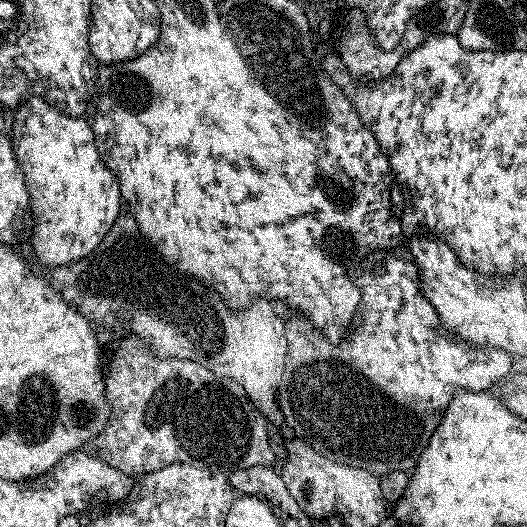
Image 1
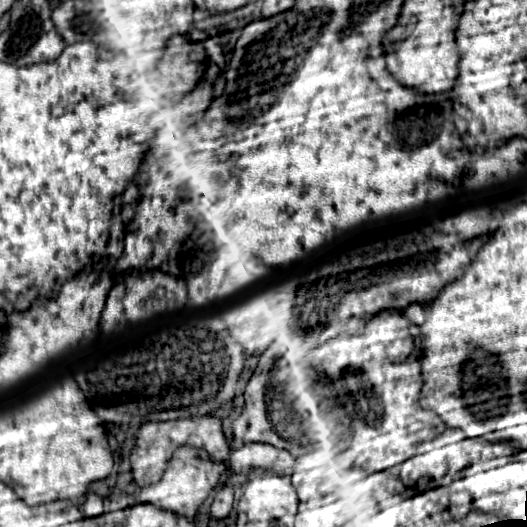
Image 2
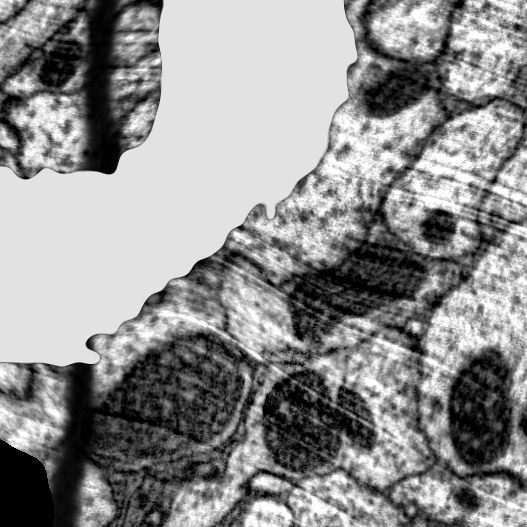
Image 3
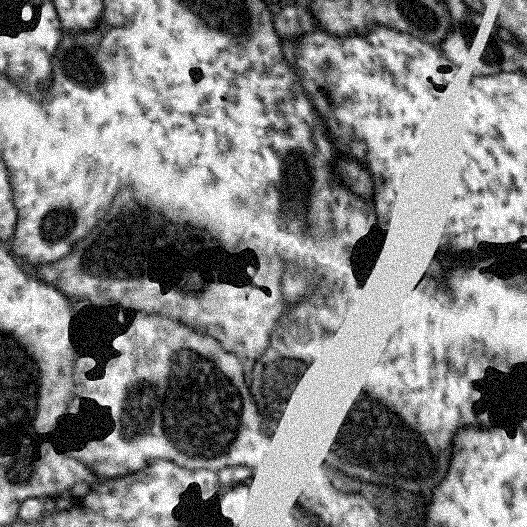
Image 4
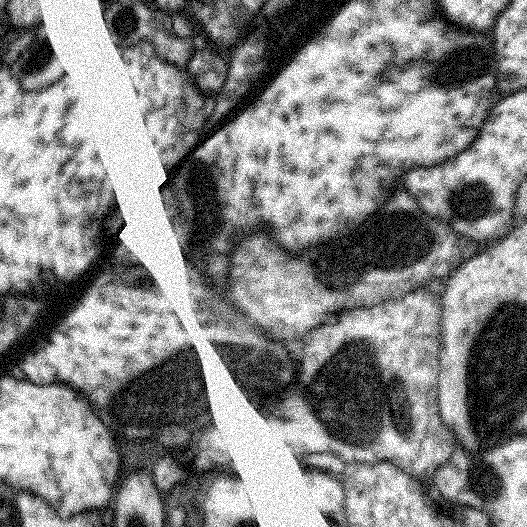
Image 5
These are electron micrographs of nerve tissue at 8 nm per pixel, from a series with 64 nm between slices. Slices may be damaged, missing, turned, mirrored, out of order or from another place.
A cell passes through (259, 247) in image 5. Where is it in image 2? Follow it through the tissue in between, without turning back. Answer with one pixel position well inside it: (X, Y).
(391, 254)

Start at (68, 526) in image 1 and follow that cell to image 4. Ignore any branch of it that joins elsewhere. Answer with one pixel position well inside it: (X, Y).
(31, 510)

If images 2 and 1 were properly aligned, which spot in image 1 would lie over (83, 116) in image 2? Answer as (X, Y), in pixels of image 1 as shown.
(435, 108)

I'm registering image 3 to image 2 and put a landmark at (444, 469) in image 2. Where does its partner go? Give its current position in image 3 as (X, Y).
(433, 505)

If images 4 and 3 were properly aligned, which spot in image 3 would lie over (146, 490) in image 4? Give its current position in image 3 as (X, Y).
(356, 501)

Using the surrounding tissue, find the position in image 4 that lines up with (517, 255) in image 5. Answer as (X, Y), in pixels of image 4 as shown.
(0, 282)

